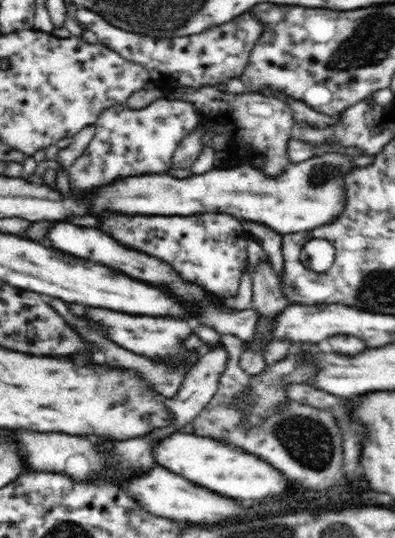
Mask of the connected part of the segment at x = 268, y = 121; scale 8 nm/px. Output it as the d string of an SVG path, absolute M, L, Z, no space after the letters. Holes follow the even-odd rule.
M179 87L166 90L165 99L171 101L189 101L195 104L200 112L201 123L215 125L221 123L227 130L227 152L231 154L229 167L249 164L253 168L263 170L267 176L278 176L283 173L288 165L287 142L291 139L294 126L293 110L289 104L281 99L268 94L246 91L243 95L229 95L220 93L214 87ZM255 154L263 156L265 163L261 167L254 167L248 159Z

